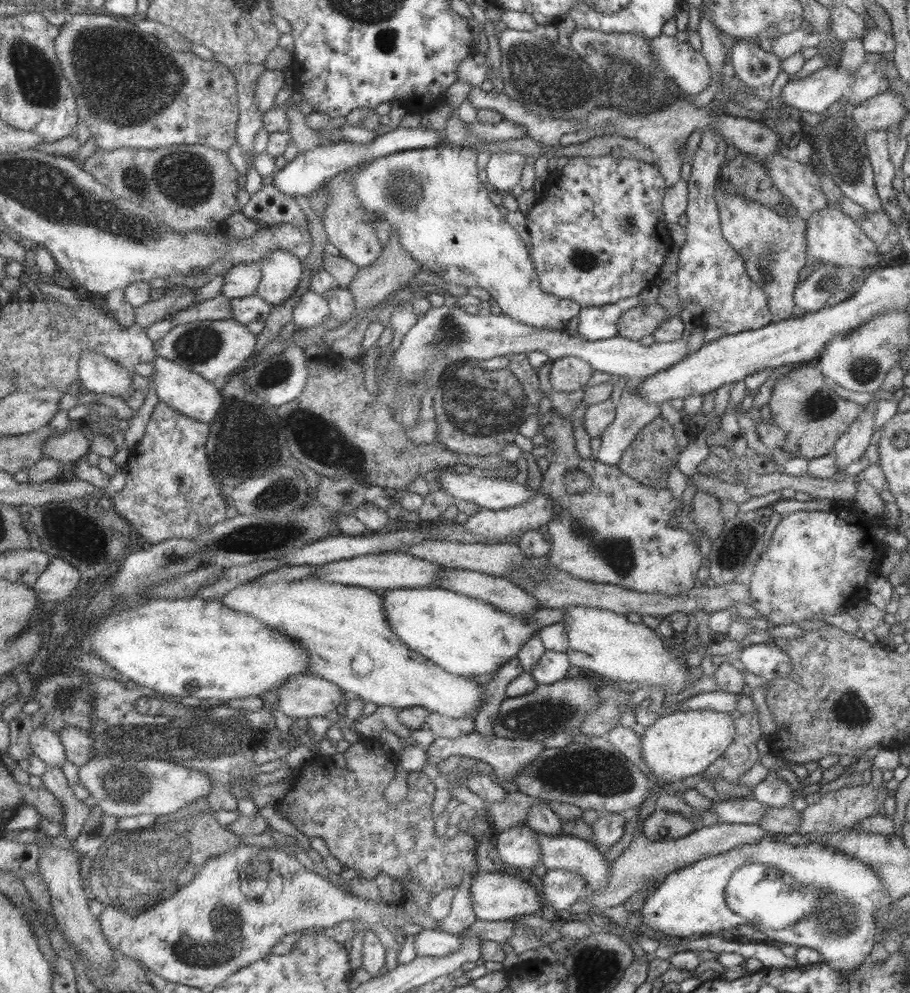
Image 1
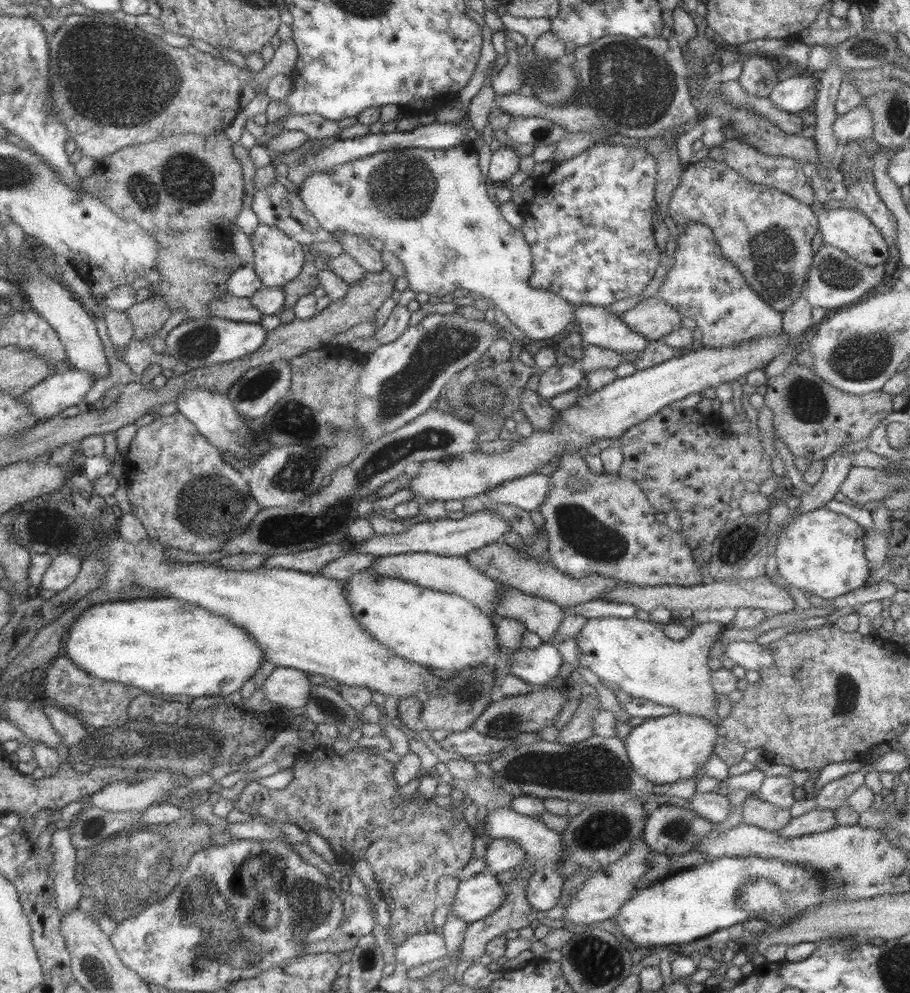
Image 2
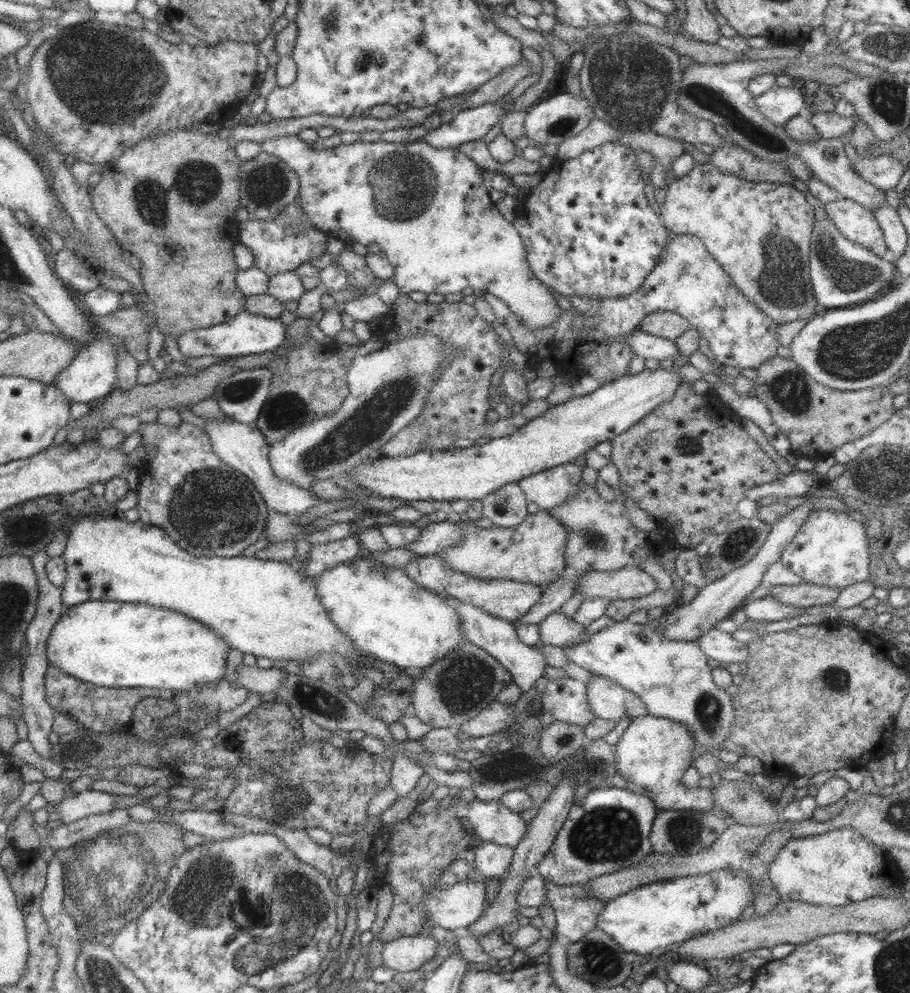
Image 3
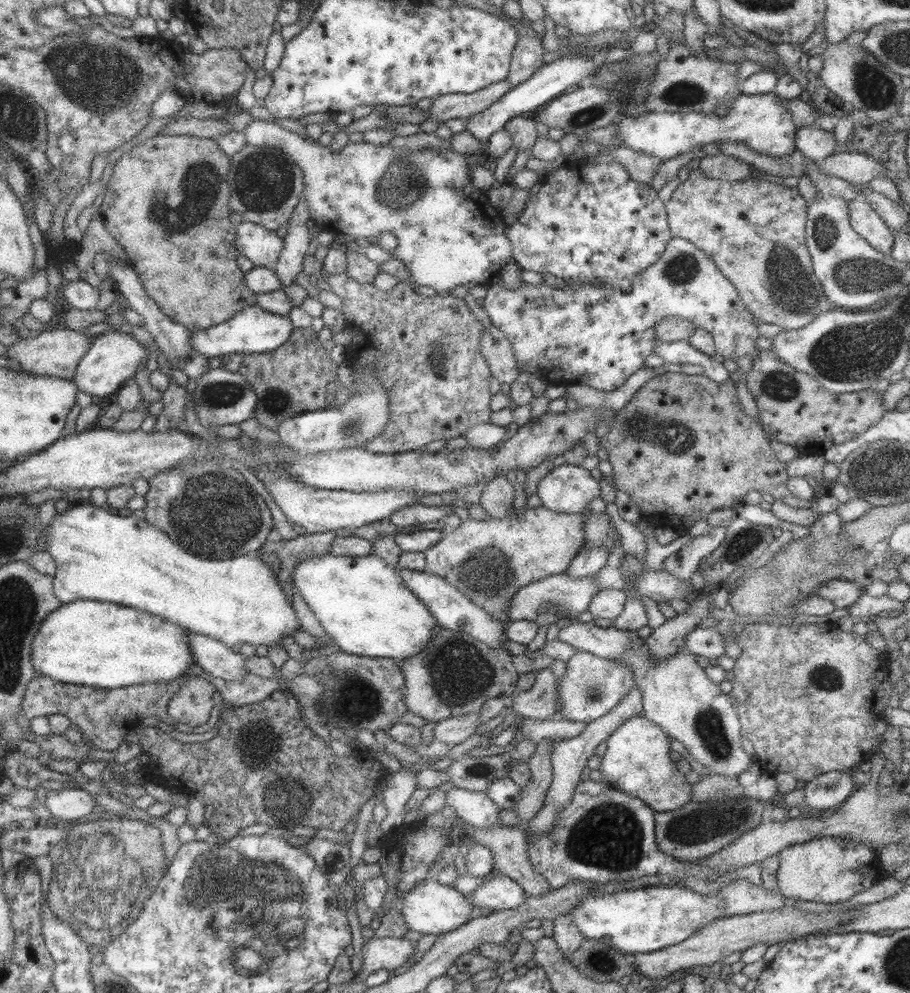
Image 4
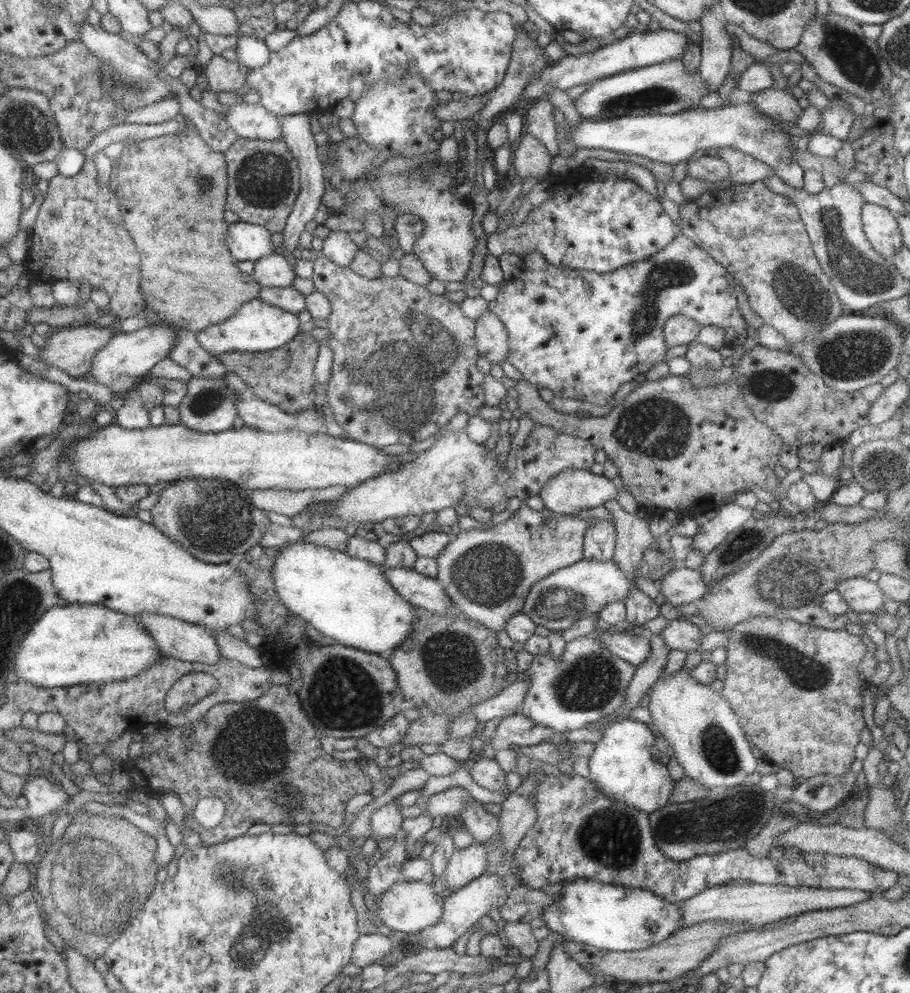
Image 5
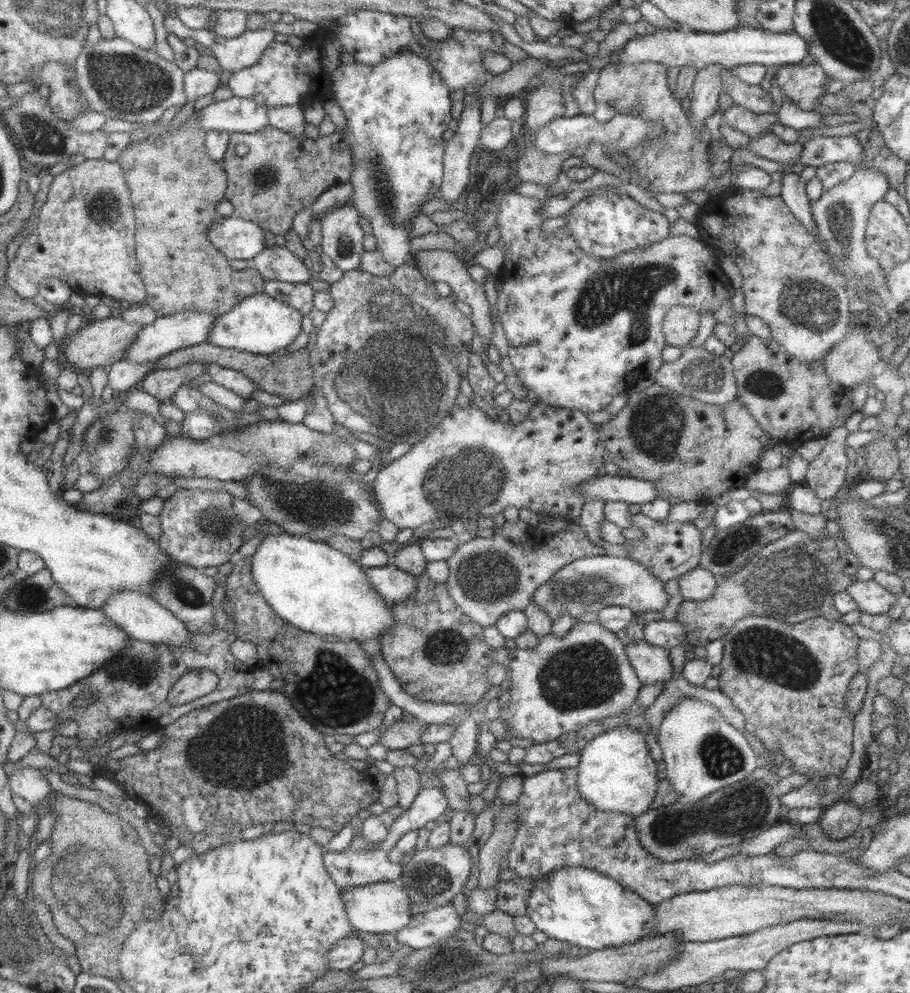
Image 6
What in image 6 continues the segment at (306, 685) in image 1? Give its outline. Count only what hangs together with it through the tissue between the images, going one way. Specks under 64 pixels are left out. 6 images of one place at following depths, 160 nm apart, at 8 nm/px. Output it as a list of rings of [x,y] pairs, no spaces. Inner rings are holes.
[[[120,590],[110,594],[108,601],[100,606],[102,613],[106,614],[113,626],[123,630],[132,641],[147,642],[153,645],[183,646],[189,639],[189,632],[183,622],[179,622],[169,610],[155,602],[155,599],[132,590]]]

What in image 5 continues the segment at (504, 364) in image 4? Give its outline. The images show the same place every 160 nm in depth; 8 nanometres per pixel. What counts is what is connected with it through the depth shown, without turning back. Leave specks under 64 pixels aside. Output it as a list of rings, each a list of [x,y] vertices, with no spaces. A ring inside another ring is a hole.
[[[490,310],[474,321],[478,356],[490,364],[501,364],[508,355],[508,334],[503,323]]]

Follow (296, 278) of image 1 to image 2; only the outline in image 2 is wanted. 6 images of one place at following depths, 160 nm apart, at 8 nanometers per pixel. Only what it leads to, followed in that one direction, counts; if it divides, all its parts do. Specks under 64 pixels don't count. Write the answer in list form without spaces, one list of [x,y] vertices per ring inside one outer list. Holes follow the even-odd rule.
[[[260,223],[253,230],[249,238],[251,238],[250,245],[254,252],[254,260],[251,264],[263,287],[282,288],[285,284],[296,278],[304,263],[307,252],[306,246],[295,242],[292,238],[281,232],[281,230]]]

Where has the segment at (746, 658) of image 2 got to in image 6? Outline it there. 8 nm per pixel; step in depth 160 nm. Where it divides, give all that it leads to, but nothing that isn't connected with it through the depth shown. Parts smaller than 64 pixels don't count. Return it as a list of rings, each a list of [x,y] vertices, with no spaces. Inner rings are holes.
[[[660,619],[657,622],[647,622],[643,626],[643,641],[653,646],[671,651],[671,648],[683,645],[685,641],[685,628],[673,619]]]

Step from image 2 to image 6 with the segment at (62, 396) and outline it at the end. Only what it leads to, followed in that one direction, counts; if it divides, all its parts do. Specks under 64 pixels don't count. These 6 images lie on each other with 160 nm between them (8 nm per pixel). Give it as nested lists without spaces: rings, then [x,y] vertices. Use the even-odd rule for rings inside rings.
[[[187,310],[170,314],[169,316],[156,317],[155,321],[140,328],[132,343],[124,350],[124,358],[137,364],[153,362],[170,352],[187,348],[194,344],[201,344],[207,338],[210,326],[215,322],[217,316],[208,312],[195,312]]]

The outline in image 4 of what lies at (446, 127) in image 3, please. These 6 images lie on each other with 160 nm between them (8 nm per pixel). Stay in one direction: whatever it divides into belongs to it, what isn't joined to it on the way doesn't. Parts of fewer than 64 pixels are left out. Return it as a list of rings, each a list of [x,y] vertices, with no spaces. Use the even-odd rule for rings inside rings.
[[[582,50],[579,56],[558,57],[557,60],[541,66],[533,72],[527,80],[520,82],[517,86],[511,87],[501,98],[498,98],[494,103],[491,103],[483,112],[478,112],[476,115],[468,116],[464,119],[464,130],[469,132],[473,138],[480,142],[485,142],[497,130],[503,128],[504,124],[510,118],[517,115],[523,115],[547,104],[550,100],[557,98],[564,88],[577,84],[581,78],[594,73],[596,64],[590,63],[592,52]]]

